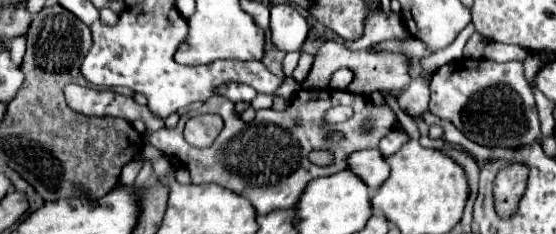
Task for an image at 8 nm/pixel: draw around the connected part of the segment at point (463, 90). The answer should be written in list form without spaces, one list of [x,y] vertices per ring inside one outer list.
[[[456,60],[436,70],[430,84],[428,110],[442,120],[452,122],[466,138],[488,148],[518,148],[540,138],[540,120],[524,80],[522,62],[494,64],[492,60]]]

